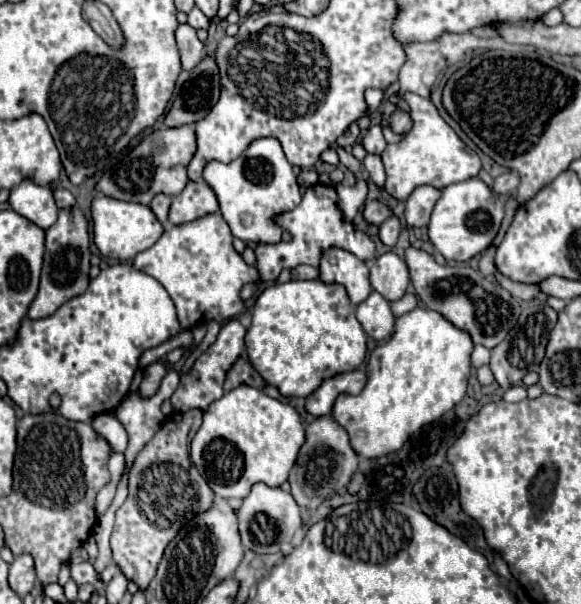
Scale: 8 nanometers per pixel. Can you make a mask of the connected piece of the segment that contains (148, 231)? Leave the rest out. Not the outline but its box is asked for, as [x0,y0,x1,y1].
[91,196,163,260]

